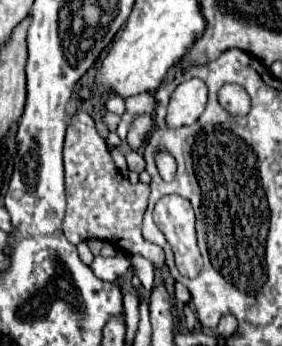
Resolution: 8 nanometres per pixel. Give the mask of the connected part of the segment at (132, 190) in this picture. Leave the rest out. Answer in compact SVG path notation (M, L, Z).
M76 112L66 128L64 142L64 174L66 174L66 200L68 210L62 224L68 242L78 244L82 240L104 240L128 256L140 254L156 268L164 264L164 250L142 238L142 216L148 206L150 186L130 184L118 172L112 162L106 140L96 132L94 120L86 112Z

